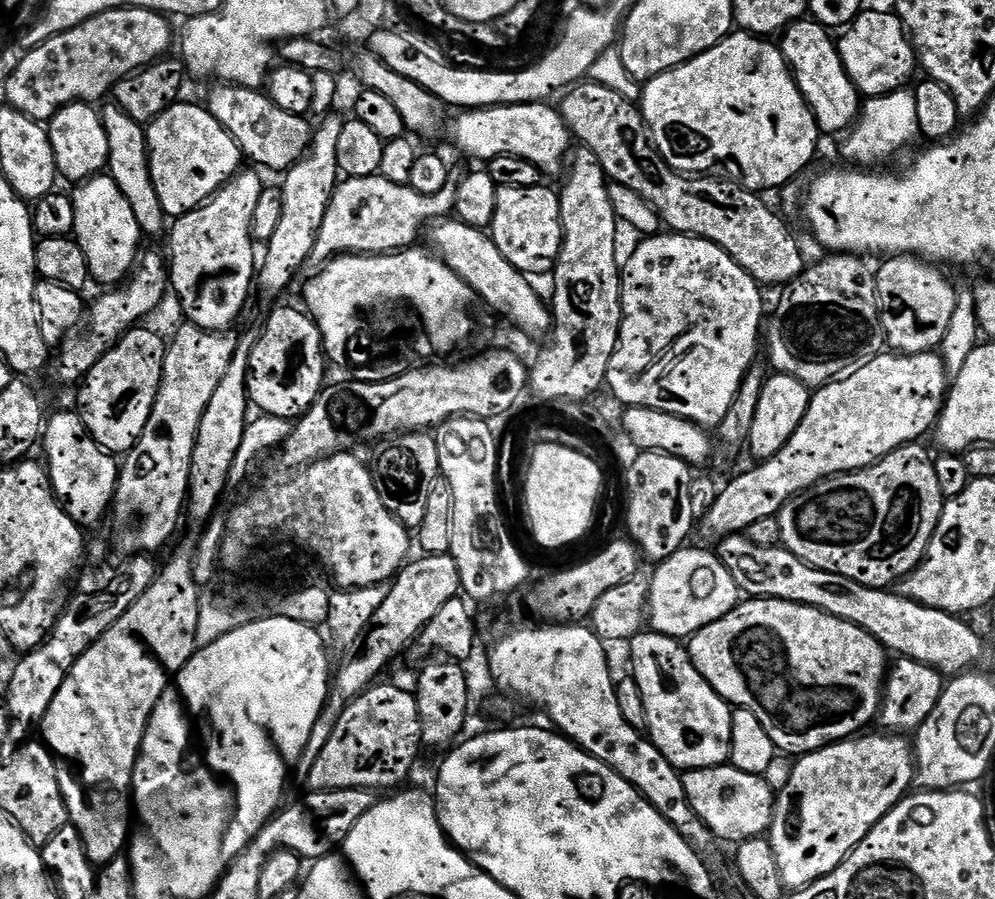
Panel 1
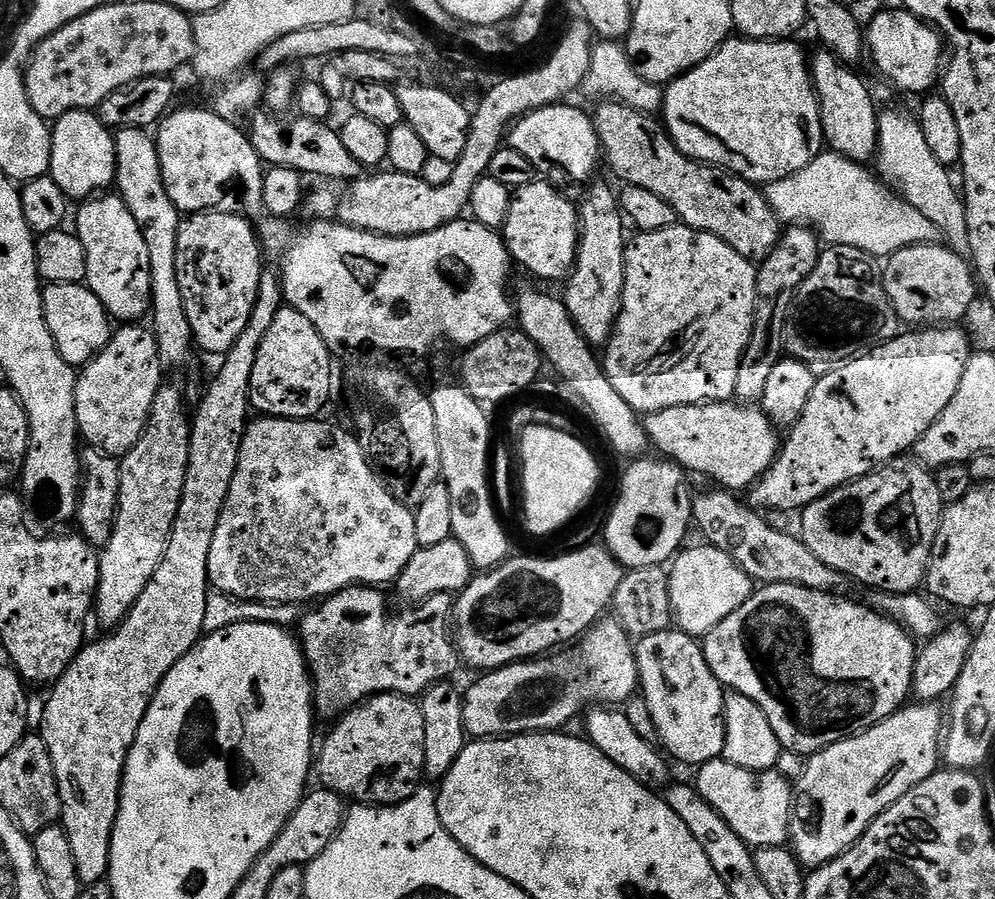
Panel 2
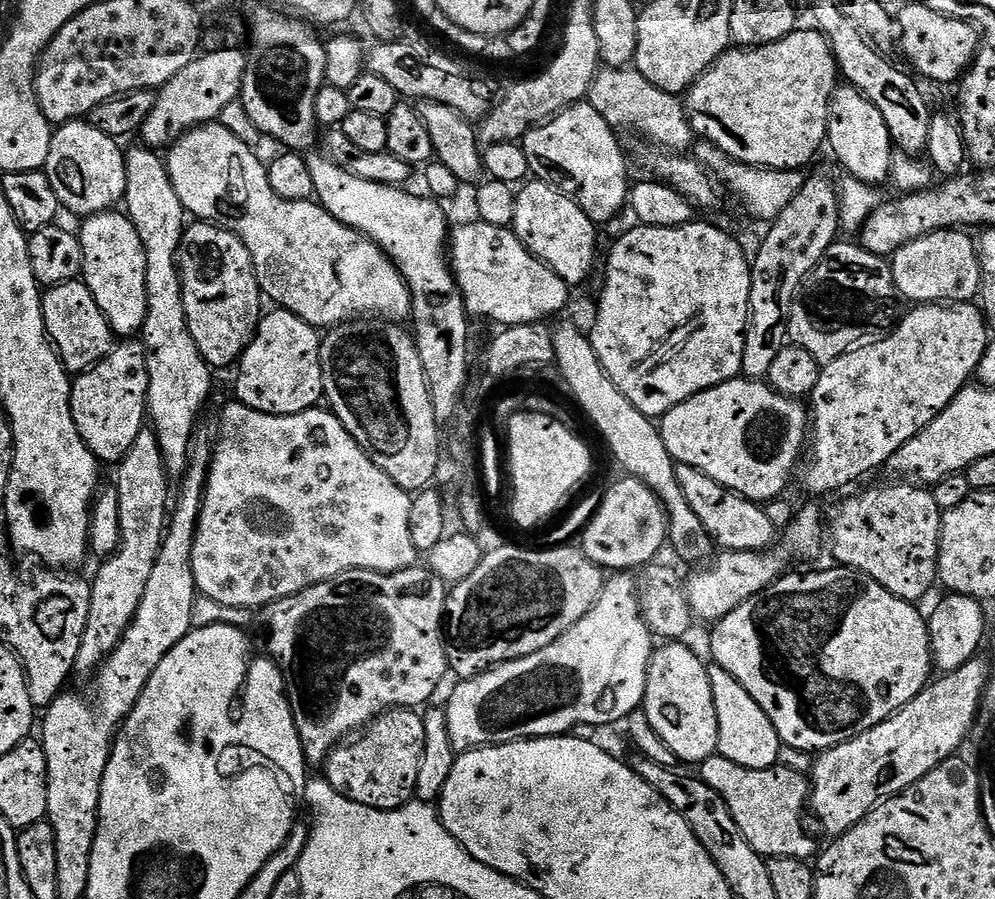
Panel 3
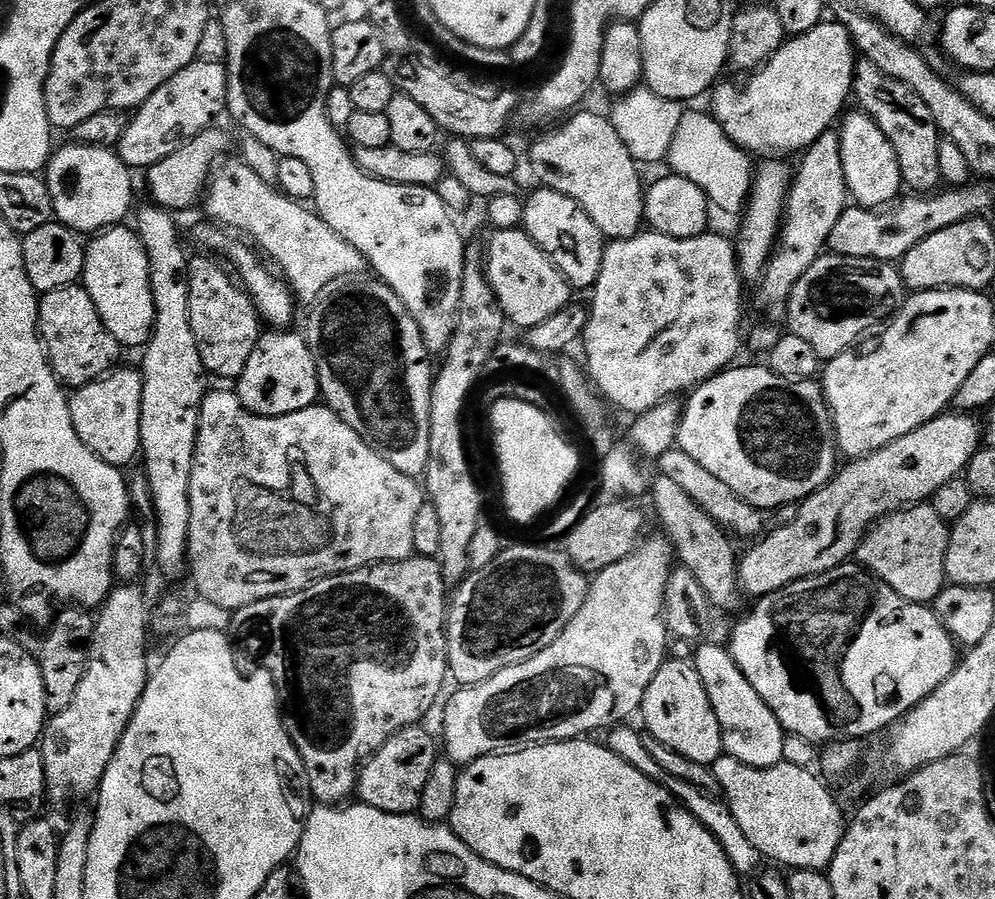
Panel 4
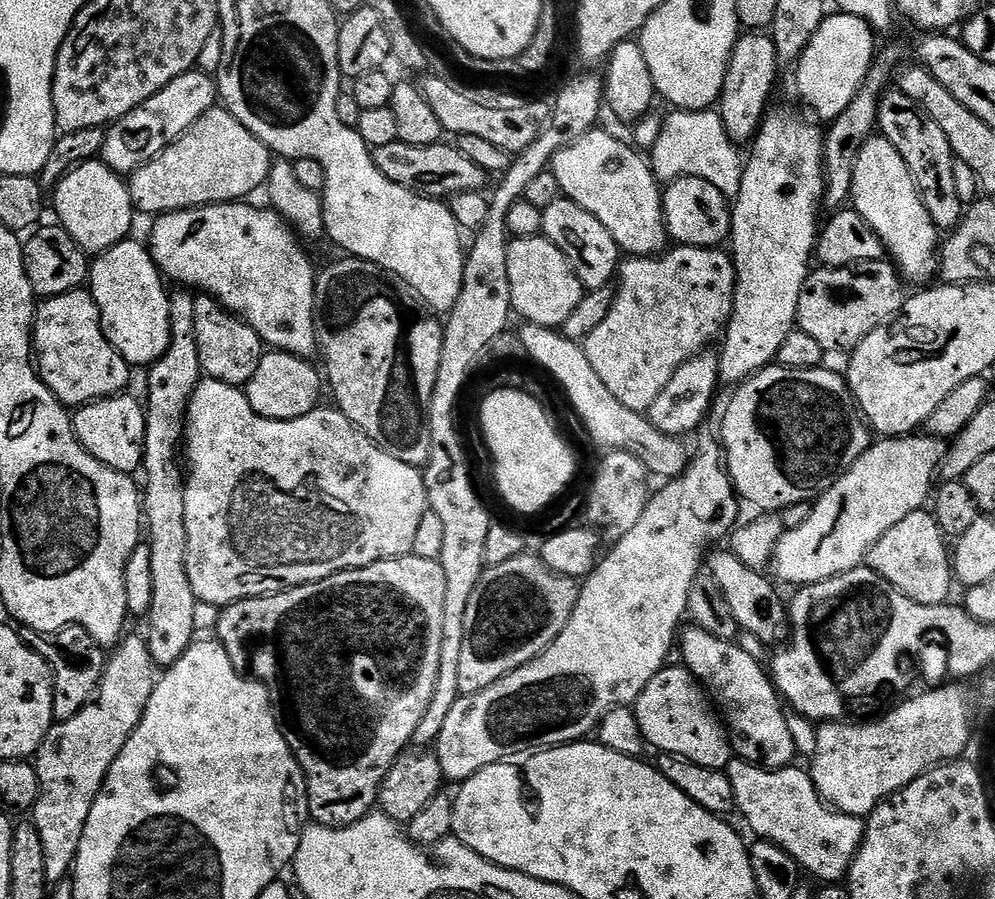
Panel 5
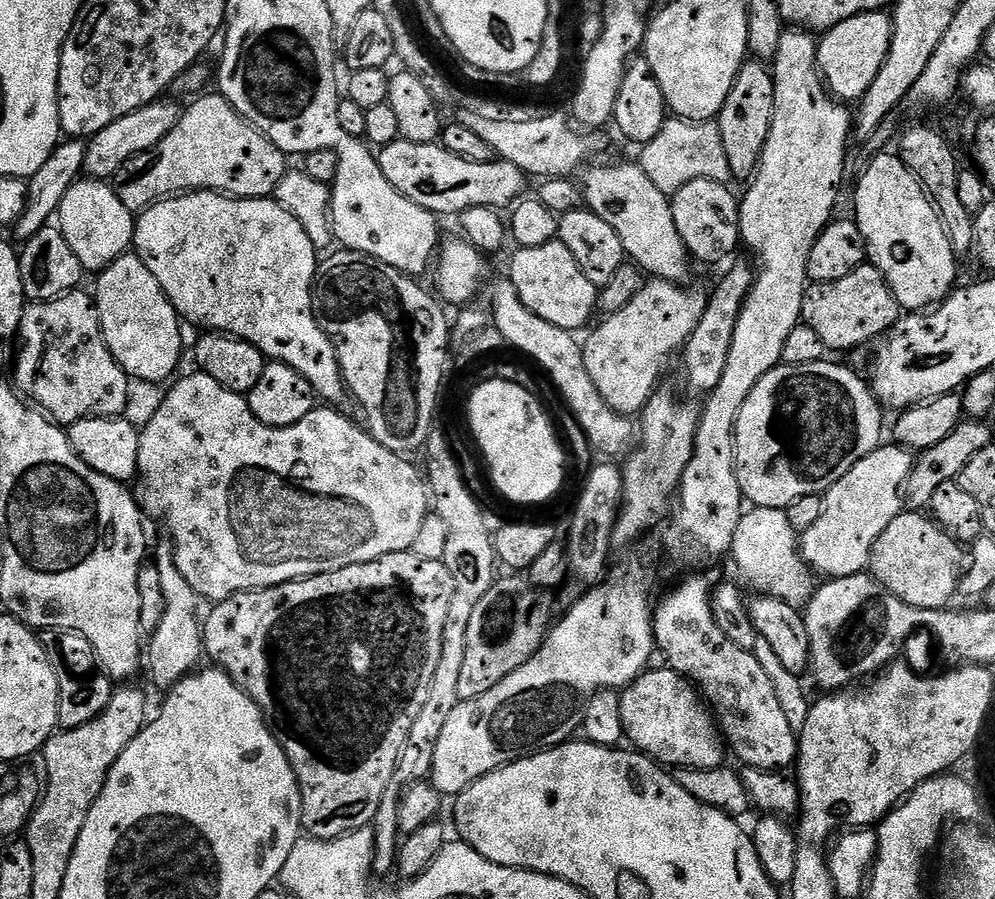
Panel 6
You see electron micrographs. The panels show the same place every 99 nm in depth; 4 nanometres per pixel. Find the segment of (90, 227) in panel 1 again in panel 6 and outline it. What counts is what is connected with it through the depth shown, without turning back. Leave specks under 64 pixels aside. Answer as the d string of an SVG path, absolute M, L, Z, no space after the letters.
M125 254L106 266L95 280L94 299L100 329L121 370L133 381L145 380L148 384L171 381L177 375L180 351L184 348L184 340L180 337L182 320L166 298L162 286L158 286L158 278L142 266L135 254Z

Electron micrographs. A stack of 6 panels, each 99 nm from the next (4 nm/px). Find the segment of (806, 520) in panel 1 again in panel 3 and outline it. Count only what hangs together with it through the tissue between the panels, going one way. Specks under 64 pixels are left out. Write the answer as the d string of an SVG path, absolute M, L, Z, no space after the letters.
M892 482L868 488L840 504L836 517L830 520L830 548L837 565L852 568L863 576L874 578L890 594L903 600L920 602L920 599L937 583L936 563L940 553L940 521L942 513L934 502L931 491L916 482Z

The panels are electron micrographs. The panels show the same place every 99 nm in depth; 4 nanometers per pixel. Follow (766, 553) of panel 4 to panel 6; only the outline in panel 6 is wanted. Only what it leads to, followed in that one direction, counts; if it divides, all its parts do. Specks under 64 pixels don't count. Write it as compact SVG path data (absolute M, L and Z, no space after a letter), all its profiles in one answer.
M888 442L866 454L866 458L862 458L834 487L823 493L822 515L818 517L818 522L814 522L814 526L810 526L810 530L799 537L800 555L813 573L821 572L824 578L835 578L859 576L867 569L874 542L878 542L882 530L886 530L886 526L890 526L890 522L894 522L894 518L902 511L902 493L912 473L913 463L914 456L909 449Z

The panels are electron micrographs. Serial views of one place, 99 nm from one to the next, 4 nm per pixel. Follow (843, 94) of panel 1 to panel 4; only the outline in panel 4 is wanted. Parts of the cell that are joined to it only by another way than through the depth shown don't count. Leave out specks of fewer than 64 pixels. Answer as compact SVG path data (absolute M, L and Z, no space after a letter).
M863 110L855 111L852 113L849 111L838 128L848 195L861 208L879 210L891 205L901 195L902 181L898 154L894 154L894 146L890 146L890 138L886 138L886 134L878 130L878 122L874 122L873 117L867 116Z

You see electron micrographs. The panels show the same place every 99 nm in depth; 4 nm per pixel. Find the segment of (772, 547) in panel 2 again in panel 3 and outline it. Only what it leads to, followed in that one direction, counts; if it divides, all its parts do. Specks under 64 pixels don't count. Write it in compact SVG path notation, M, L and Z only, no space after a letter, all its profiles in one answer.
M676 464L676 477L686 494L686 502L690 502L690 510L698 514L702 526L706 526L709 536L721 549L730 552L763 552L771 549L778 530L770 526L770 518L766 518L763 507L757 501L731 492L694 466Z

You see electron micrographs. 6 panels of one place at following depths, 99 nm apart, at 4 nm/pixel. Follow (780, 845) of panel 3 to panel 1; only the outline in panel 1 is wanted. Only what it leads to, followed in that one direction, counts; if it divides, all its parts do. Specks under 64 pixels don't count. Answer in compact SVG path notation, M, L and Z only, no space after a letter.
M732 763L717 768L689 768L683 773L686 798L717 841L739 842L765 835L771 829L777 793L764 776L746 774Z

